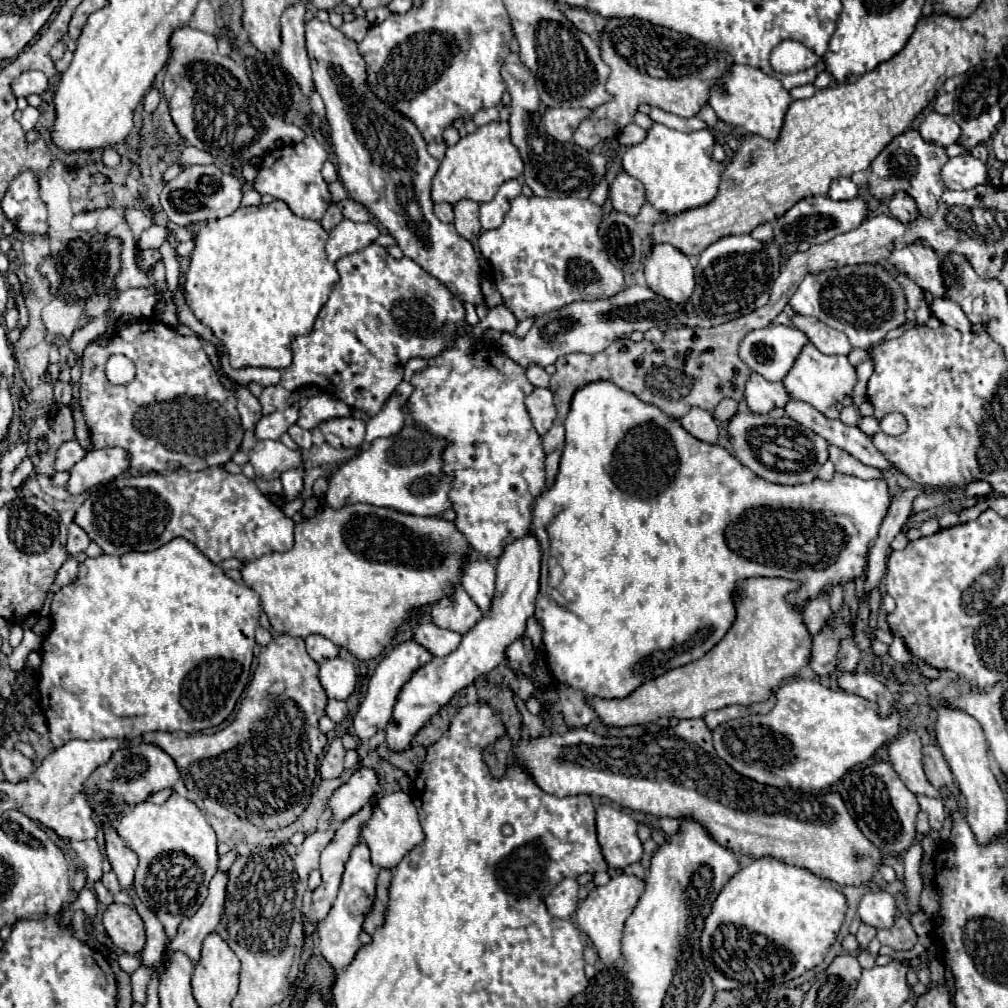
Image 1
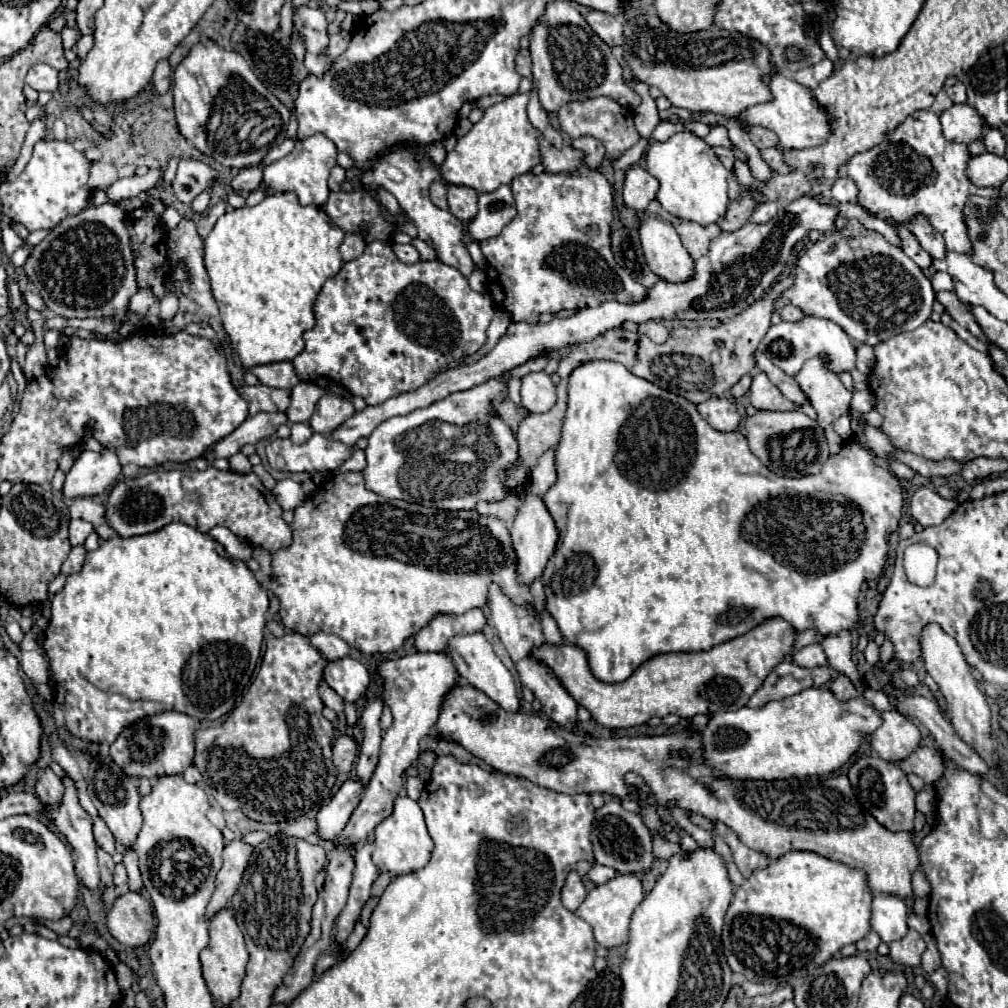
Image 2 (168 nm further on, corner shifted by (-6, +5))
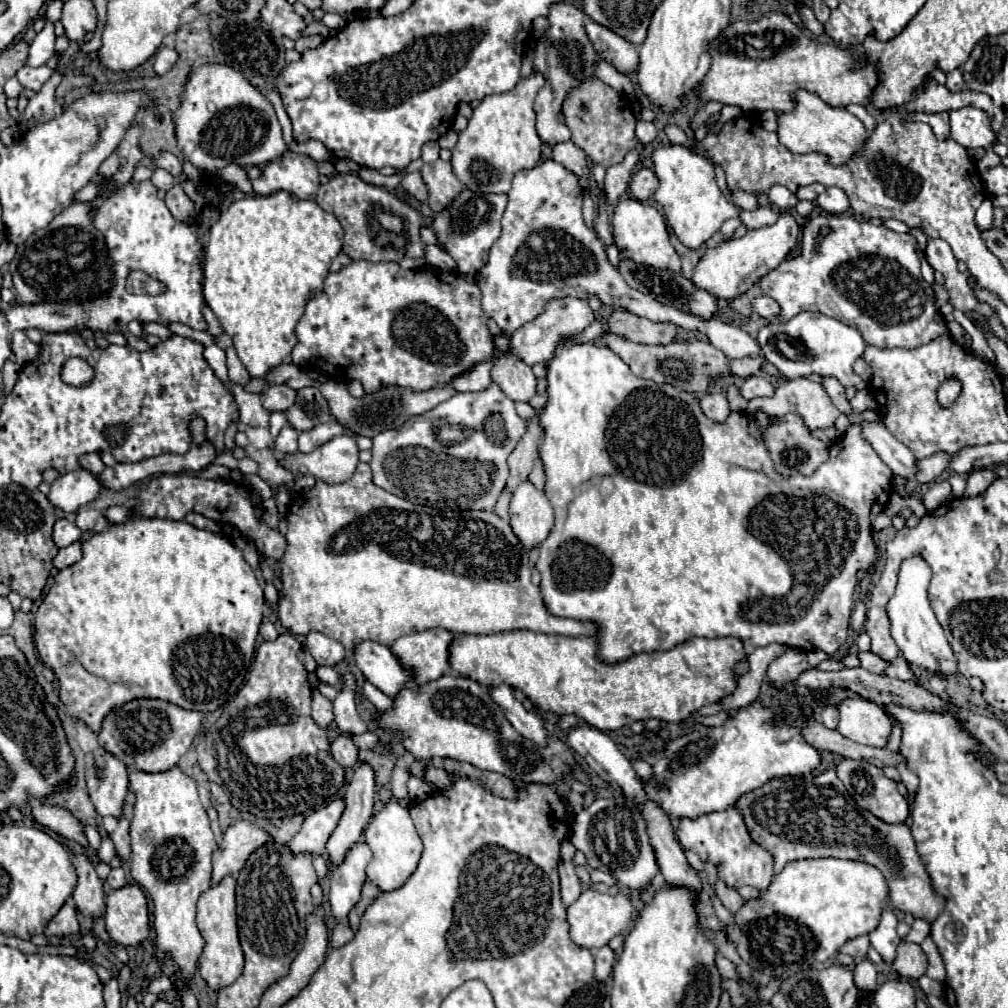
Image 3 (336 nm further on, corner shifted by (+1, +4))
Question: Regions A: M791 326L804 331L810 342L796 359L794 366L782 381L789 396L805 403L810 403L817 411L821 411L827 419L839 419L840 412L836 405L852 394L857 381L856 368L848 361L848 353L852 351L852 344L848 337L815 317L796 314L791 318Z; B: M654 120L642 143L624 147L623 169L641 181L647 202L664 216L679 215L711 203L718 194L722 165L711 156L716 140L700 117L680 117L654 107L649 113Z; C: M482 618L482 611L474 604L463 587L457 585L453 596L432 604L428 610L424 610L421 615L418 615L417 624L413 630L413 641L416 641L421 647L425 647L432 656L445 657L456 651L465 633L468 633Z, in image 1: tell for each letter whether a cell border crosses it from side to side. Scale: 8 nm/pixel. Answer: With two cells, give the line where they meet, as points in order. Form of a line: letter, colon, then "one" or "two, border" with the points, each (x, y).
A: two, border (810, 342), (826, 354), (837, 353), (846, 356)
B: two, border (654, 122), (660, 122), (685, 132), (704, 127), (707, 128)
C: two, border (427, 610), (430, 619), (437, 626), (459, 632), (463, 635)

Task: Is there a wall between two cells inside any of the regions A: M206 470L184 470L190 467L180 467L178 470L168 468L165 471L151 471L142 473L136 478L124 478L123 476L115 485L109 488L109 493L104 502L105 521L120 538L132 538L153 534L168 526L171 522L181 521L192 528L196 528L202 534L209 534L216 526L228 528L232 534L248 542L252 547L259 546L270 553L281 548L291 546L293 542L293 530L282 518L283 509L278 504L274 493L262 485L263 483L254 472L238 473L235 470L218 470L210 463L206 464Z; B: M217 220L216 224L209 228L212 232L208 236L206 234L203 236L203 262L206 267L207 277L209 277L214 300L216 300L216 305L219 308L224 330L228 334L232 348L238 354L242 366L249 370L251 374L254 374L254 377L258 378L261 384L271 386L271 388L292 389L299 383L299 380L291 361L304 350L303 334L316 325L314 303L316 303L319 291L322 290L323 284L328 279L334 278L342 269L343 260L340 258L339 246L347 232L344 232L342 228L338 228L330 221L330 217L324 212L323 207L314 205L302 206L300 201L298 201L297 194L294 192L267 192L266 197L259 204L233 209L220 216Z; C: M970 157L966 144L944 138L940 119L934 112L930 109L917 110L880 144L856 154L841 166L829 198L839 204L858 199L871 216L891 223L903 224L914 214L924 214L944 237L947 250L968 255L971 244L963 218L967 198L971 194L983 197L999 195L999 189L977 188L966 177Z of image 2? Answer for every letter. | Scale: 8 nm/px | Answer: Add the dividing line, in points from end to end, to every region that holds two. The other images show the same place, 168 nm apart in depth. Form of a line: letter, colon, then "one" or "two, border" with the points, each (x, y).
A: one
B: two, border (290, 361), (260, 363), (252, 365), (248, 369)
C: two, border (839, 175), (845, 174), (853, 179), (857, 187), (857, 198)

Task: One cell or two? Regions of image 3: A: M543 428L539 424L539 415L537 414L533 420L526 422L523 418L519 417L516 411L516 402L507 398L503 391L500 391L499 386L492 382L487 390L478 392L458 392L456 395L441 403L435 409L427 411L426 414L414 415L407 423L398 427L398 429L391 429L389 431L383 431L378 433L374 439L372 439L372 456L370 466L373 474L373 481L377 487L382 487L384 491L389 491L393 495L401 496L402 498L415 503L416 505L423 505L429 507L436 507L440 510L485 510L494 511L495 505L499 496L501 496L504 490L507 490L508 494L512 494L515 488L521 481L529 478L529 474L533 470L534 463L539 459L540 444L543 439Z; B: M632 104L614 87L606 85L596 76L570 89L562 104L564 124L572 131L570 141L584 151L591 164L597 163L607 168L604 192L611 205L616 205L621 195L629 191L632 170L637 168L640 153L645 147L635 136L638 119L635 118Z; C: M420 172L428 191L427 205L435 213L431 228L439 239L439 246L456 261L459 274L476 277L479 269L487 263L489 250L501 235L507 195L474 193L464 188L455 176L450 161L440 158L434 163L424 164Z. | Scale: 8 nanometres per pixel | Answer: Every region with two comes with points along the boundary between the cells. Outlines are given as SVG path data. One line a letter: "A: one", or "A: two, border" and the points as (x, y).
A: two, border (526, 422), (526, 430), (507, 458), (509, 474), (503, 487), (504, 489)
B: two, border (639, 144), (619, 162), (607, 168)
C: two, border (464, 188), (449, 202), (435, 214)

